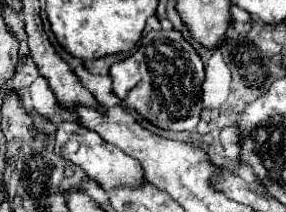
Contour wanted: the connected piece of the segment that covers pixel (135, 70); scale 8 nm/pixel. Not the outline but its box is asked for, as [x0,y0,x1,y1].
[110,31,204,131]

